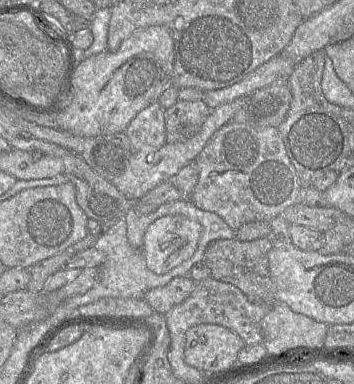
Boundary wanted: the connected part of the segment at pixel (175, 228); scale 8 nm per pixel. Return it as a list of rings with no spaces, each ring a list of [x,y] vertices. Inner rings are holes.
[[[166,215],[146,229],[142,254],[149,270],[163,275],[196,251],[202,226],[183,215]]]

